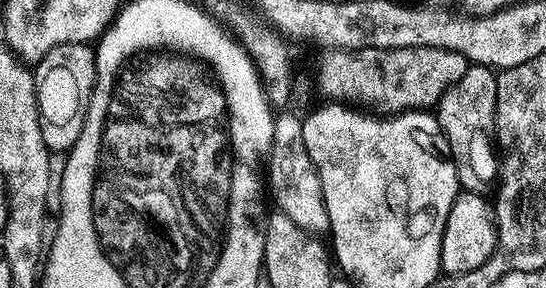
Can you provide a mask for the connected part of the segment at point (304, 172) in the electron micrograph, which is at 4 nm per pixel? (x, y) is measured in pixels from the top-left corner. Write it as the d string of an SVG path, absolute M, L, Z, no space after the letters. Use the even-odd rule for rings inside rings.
M281 113L273 121L273 140L269 146L267 164L269 163L269 179L267 175L267 191L273 194L276 210L282 211L295 225L307 229L312 235L321 237L329 230L327 205L323 201L323 189L319 181L319 173L307 153L307 145L303 143L302 116Z

